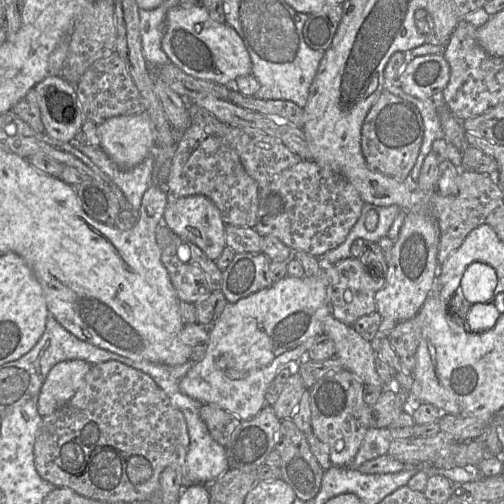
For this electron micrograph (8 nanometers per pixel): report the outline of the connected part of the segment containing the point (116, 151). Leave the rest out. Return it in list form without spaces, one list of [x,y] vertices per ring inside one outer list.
[[[146,111],[111,117],[97,129],[100,147],[122,169],[137,166],[155,147],[153,124]]]

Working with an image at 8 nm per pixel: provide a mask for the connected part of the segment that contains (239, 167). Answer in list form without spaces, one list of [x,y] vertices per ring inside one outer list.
[[[192,123],[181,135],[166,183],[168,204],[190,195],[204,195],[219,209],[224,224],[254,227],[258,210],[258,185],[248,175],[238,154],[220,137],[208,134]]]

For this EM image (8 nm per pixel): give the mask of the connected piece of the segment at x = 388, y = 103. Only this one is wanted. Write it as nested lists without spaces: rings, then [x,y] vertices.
[[[383,90],[367,113],[361,129],[361,150],[367,166],[406,182],[420,151],[423,131],[422,117],[416,106]]]

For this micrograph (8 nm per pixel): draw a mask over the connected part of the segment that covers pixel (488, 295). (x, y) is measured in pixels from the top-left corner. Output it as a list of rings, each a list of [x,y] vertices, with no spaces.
[[[473,262],[465,270],[460,287],[465,299],[473,305],[490,302],[497,283],[497,273],[493,267]]]

